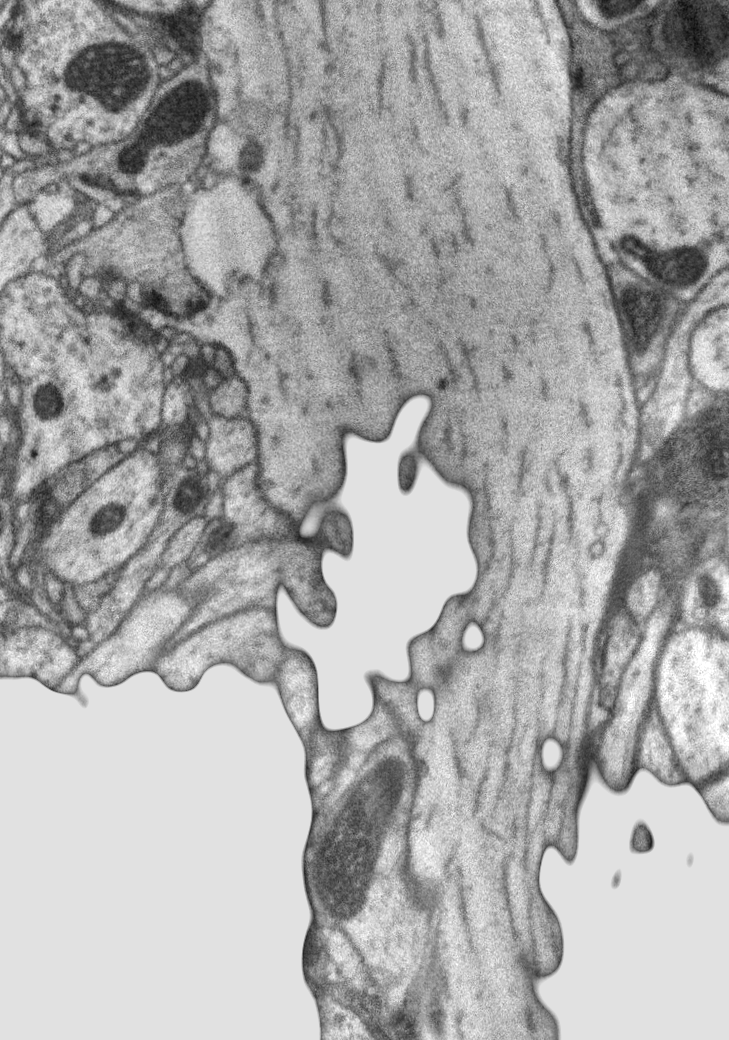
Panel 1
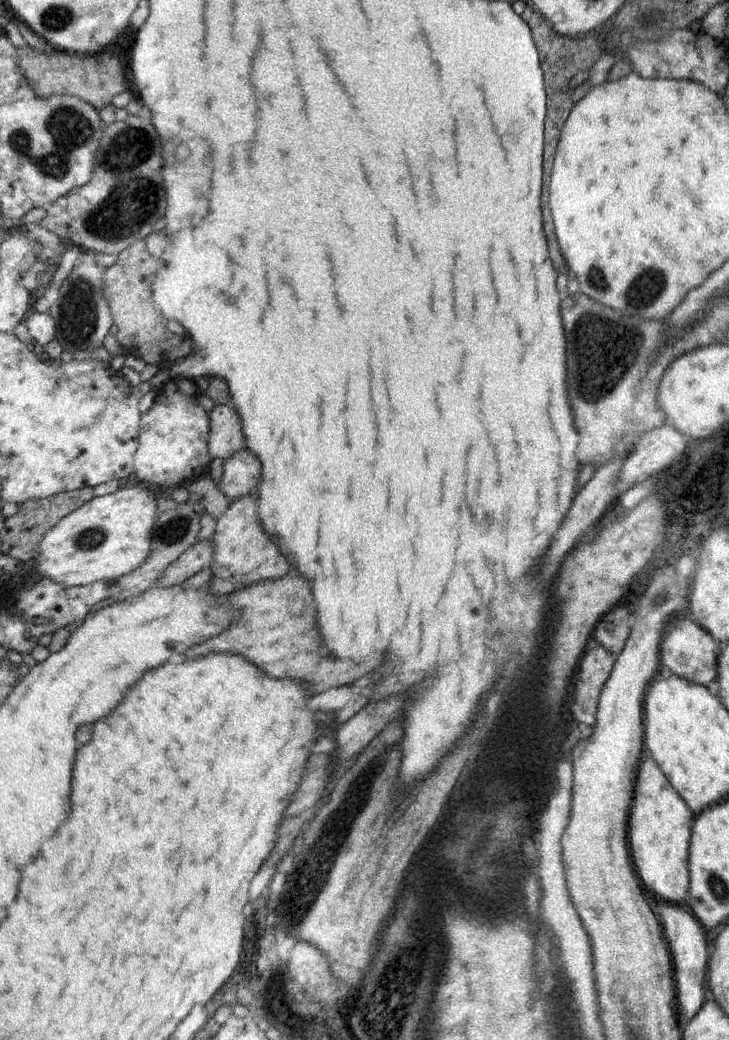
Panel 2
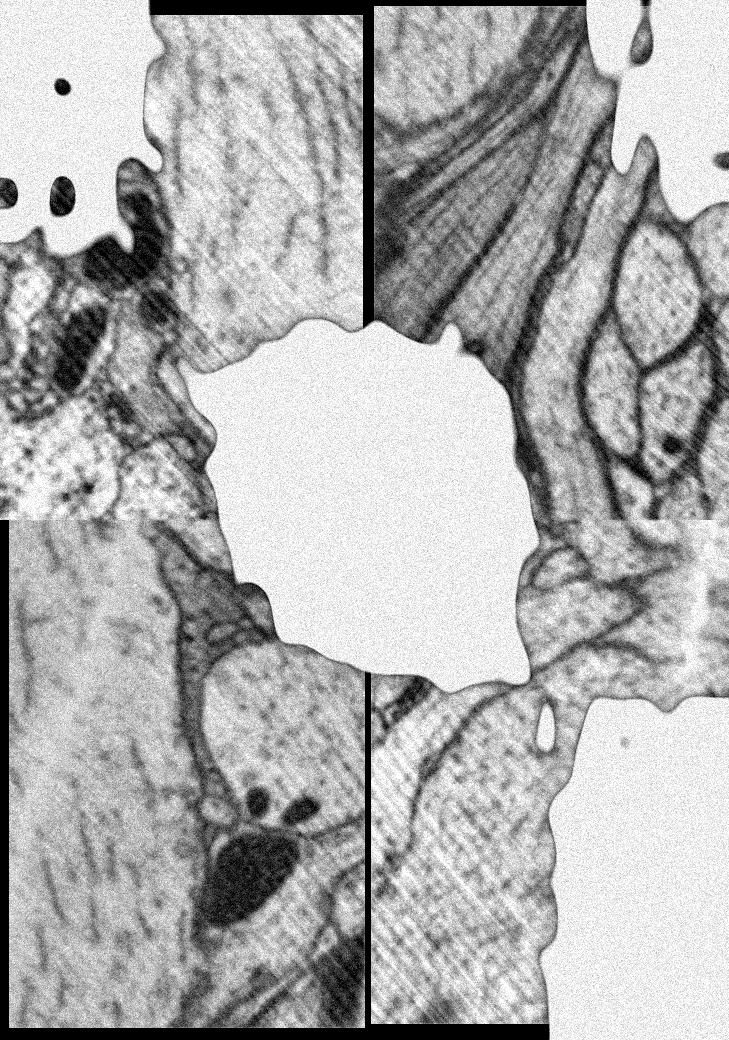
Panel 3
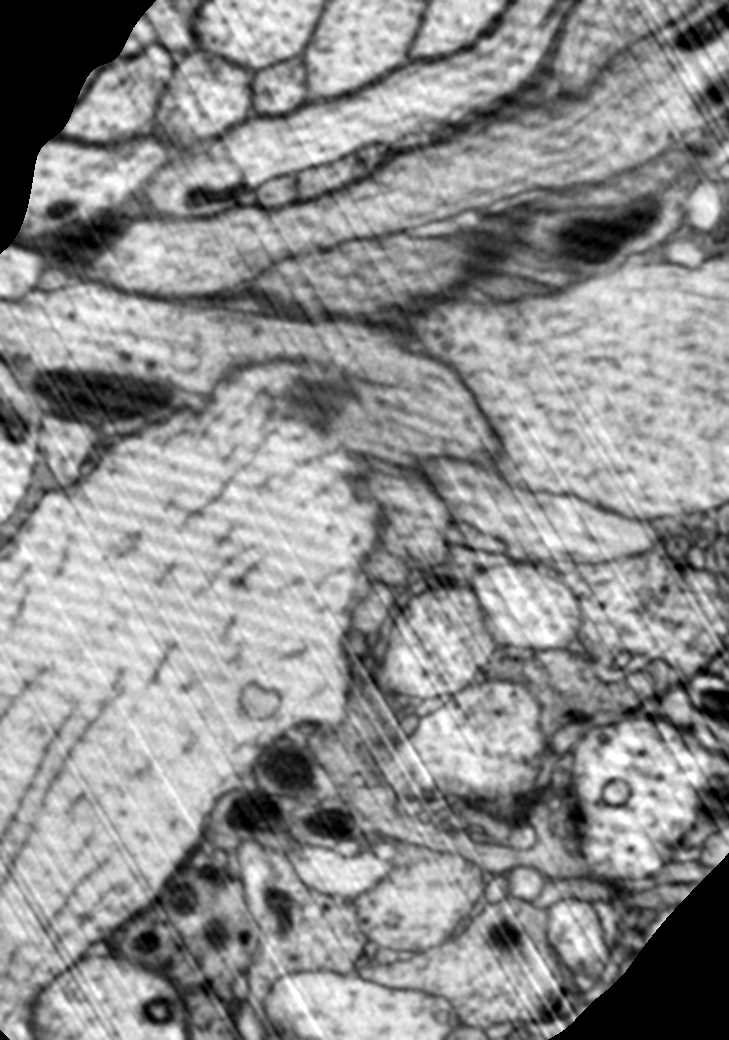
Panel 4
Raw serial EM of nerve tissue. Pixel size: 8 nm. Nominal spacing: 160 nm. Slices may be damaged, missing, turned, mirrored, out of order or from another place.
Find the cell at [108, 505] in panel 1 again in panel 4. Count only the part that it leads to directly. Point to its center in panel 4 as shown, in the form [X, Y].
[519, 605]

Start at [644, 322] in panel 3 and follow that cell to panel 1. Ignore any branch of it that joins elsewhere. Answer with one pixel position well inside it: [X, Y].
[702, 687]

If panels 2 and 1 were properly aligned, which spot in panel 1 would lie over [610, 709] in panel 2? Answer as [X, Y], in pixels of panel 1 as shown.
[625, 678]

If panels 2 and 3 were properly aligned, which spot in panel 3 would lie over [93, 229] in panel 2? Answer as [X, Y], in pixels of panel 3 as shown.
[84, 280]

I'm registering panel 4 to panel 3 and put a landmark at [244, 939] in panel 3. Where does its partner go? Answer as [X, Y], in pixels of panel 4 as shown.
[132, 349]

